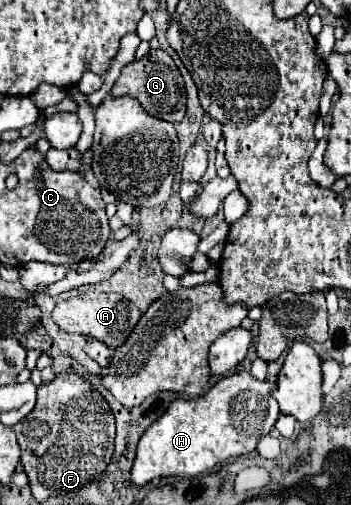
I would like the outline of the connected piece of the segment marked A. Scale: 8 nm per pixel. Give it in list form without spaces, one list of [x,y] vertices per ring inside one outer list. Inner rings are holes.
[[[85,292],[59,302],[53,310],[53,320],[61,330],[71,334],[81,334],[81,336],[93,336],[105,342],[109,348],[121,346],[127,340],[127,336],[133,332],[139,318],[141,318],[141,310],[121,294]]]

